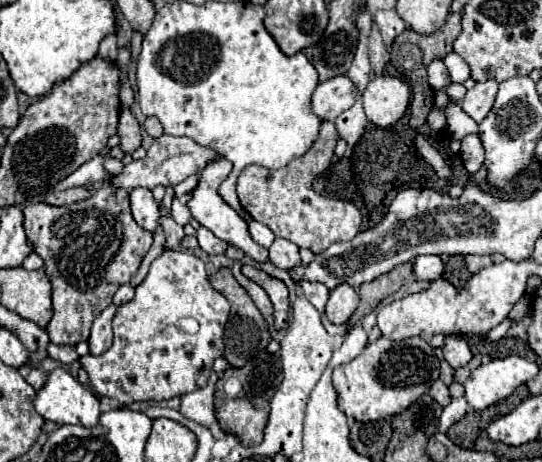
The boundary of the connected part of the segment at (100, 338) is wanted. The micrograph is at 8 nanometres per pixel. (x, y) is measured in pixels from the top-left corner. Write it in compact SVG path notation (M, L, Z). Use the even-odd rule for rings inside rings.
M109 304L93 322L91 328L91 338L89 338L89 346L91 346L91 354L101 354L105 352L111 344L113 344L113 318L115 318L117 306Z

